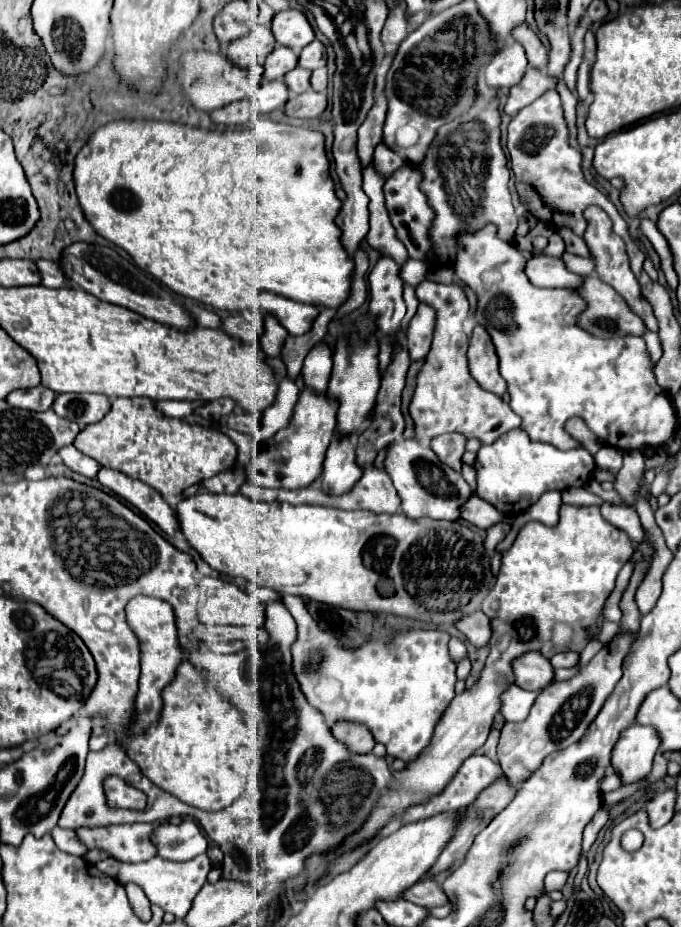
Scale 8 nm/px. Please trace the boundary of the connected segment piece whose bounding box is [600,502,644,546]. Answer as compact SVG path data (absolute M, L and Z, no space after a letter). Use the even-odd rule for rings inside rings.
M604 502L600 506L600 512L610 524L614 524L620 530L624 530L630 536L634 546L640 546L640 540L644 540L644 528L642 528L640 518L638 518L634 508L628 508L628 506L622 506L622 504Z

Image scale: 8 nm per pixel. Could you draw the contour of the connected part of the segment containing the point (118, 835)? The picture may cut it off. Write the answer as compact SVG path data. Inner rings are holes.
M118 824L102 828L78 828L76 834L88 848L102 848L122 862L142 862L156 858L156 848L148 844L152 824Z

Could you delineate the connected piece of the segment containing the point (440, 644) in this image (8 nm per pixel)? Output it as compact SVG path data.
M282 596L282 602L298 624L298 638L290 648L292 674L296 676L308 704L322 712L328 728L332 728L336 722L364 724L372 732L374 740L386 746L390 756L400 760L414 760L428 746L436 722L454 698L454 684L458 678L456 664L448 654L448 632L406 630L382 640L366 640L360 648L344 648L344 644L340 644L340 640L336 640L332 632L320 628L320 624L310 616L308 606L302 598Z

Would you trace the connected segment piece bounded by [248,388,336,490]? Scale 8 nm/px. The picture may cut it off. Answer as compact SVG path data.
M308 388L300 392L292 422L280 430L276 436L286 436L286 440L274 442L274 436L260 446L260 452L254 454L248 464L248 480L262 488L284 488L300 490L310 488L322 476L324 454L330 446L336 428L336 402L326 394L316 396Z

